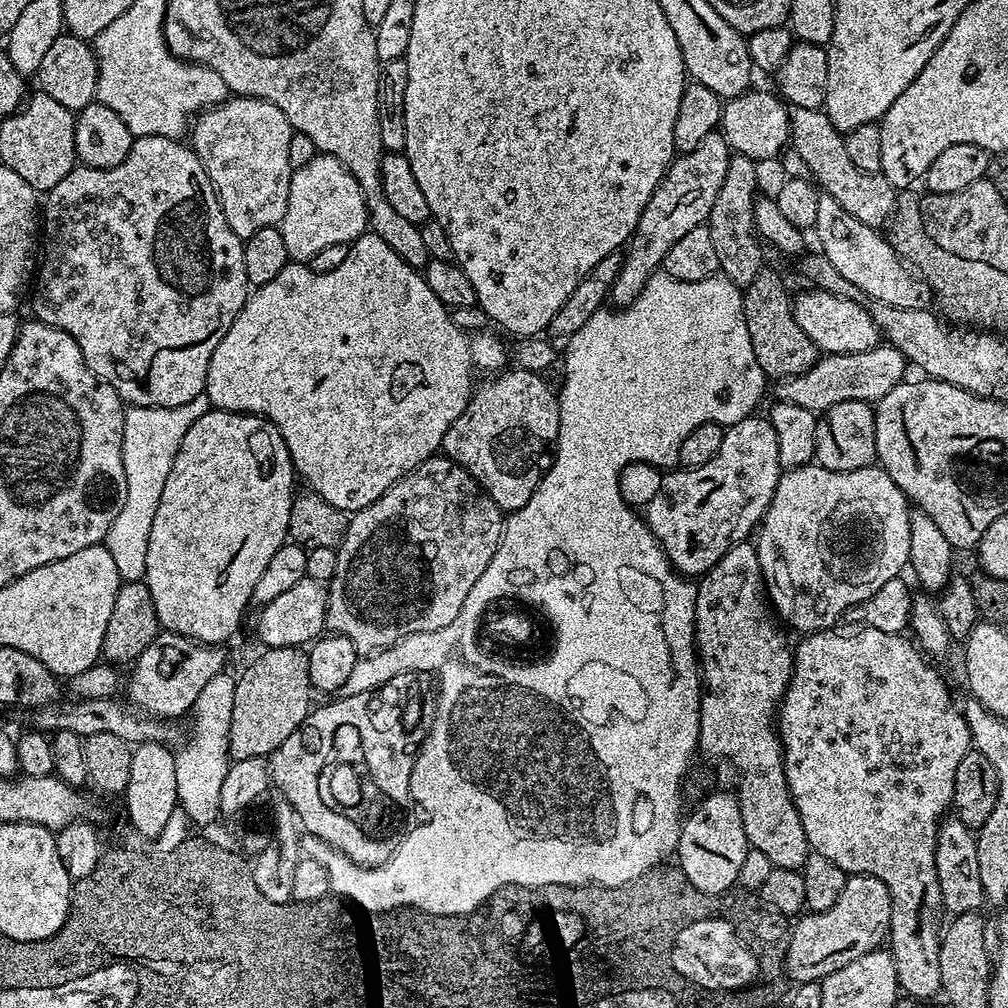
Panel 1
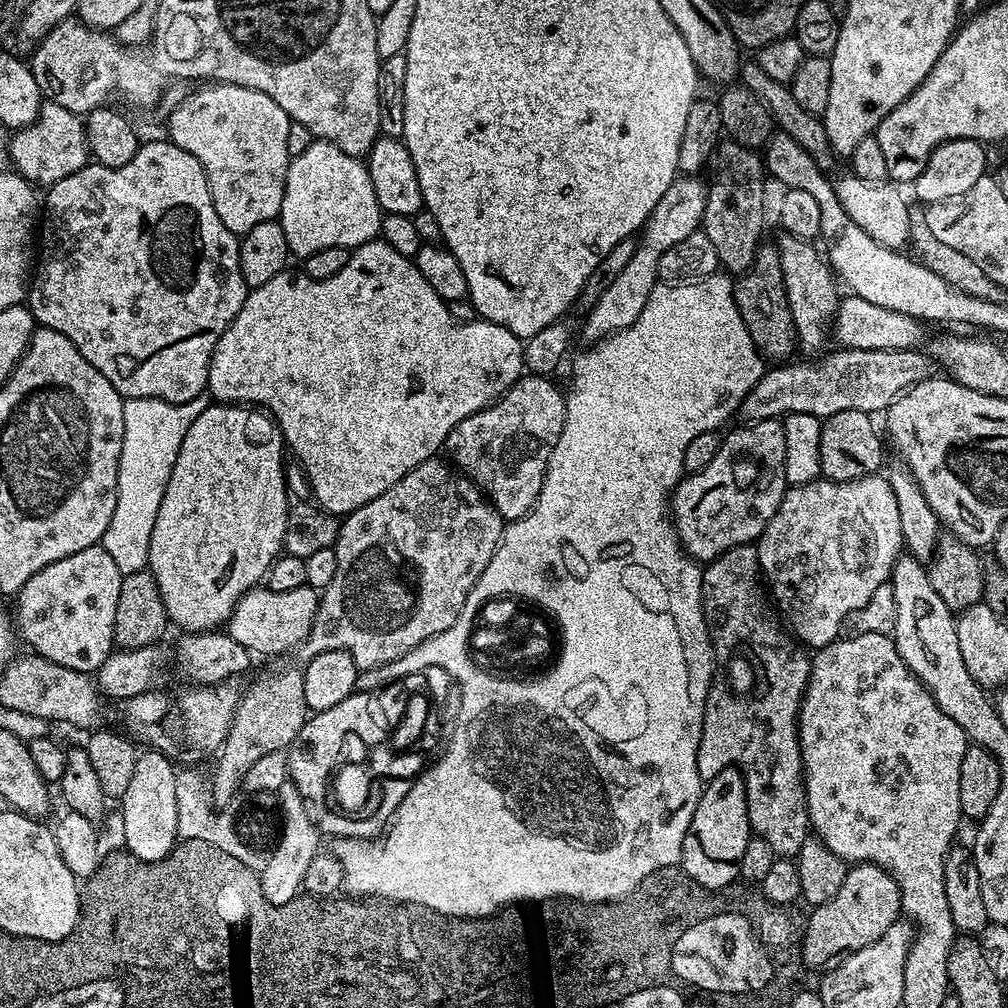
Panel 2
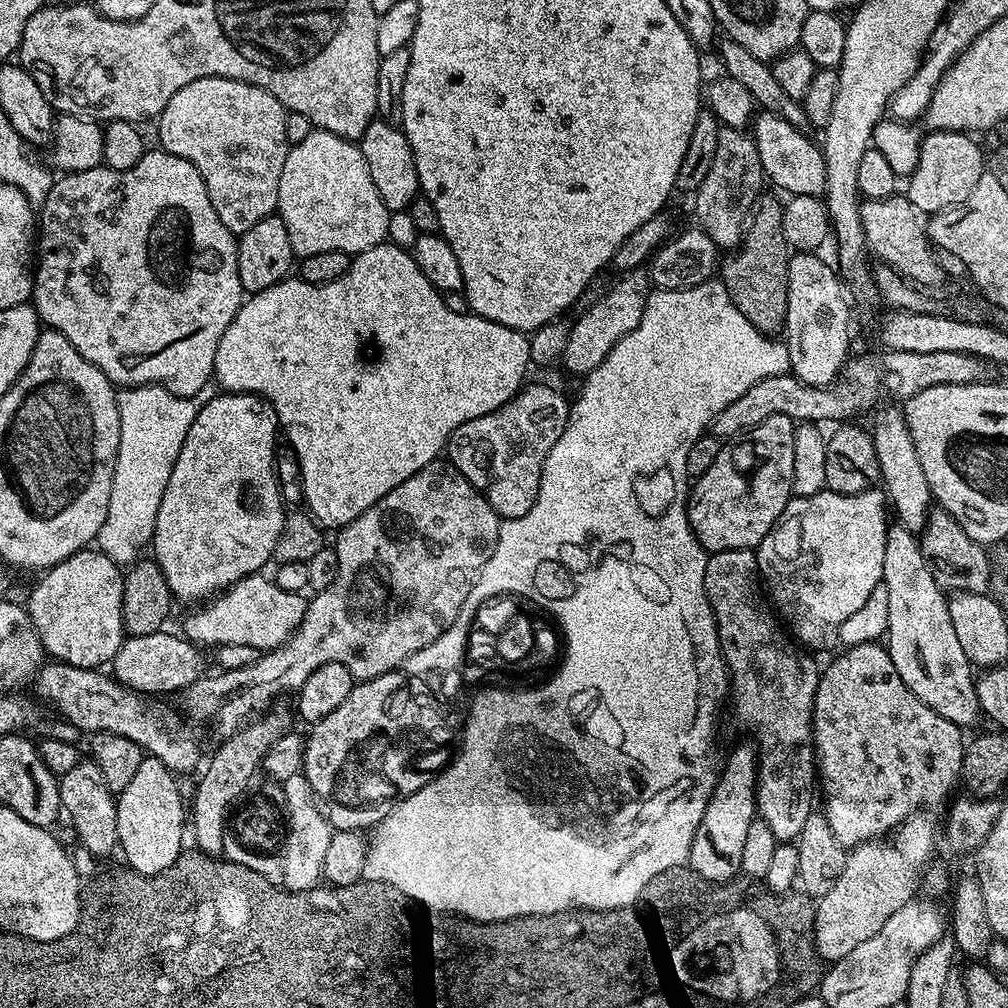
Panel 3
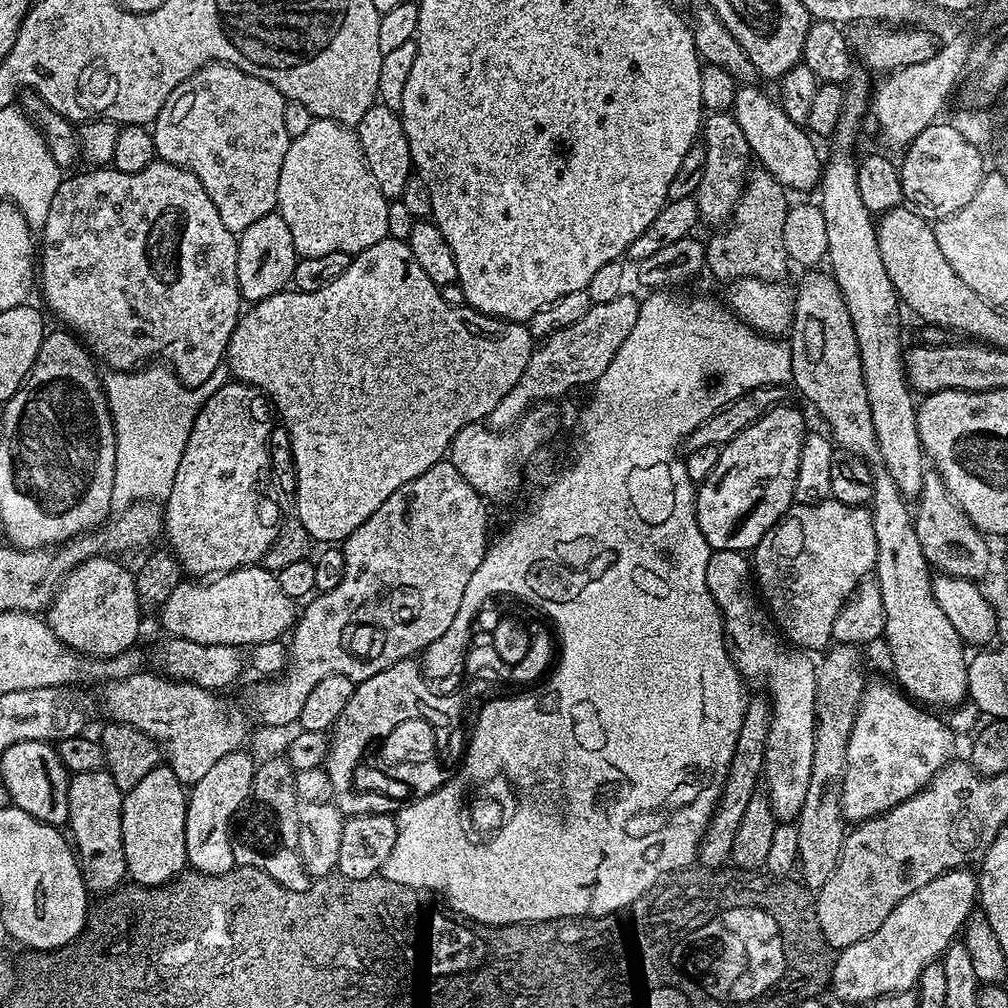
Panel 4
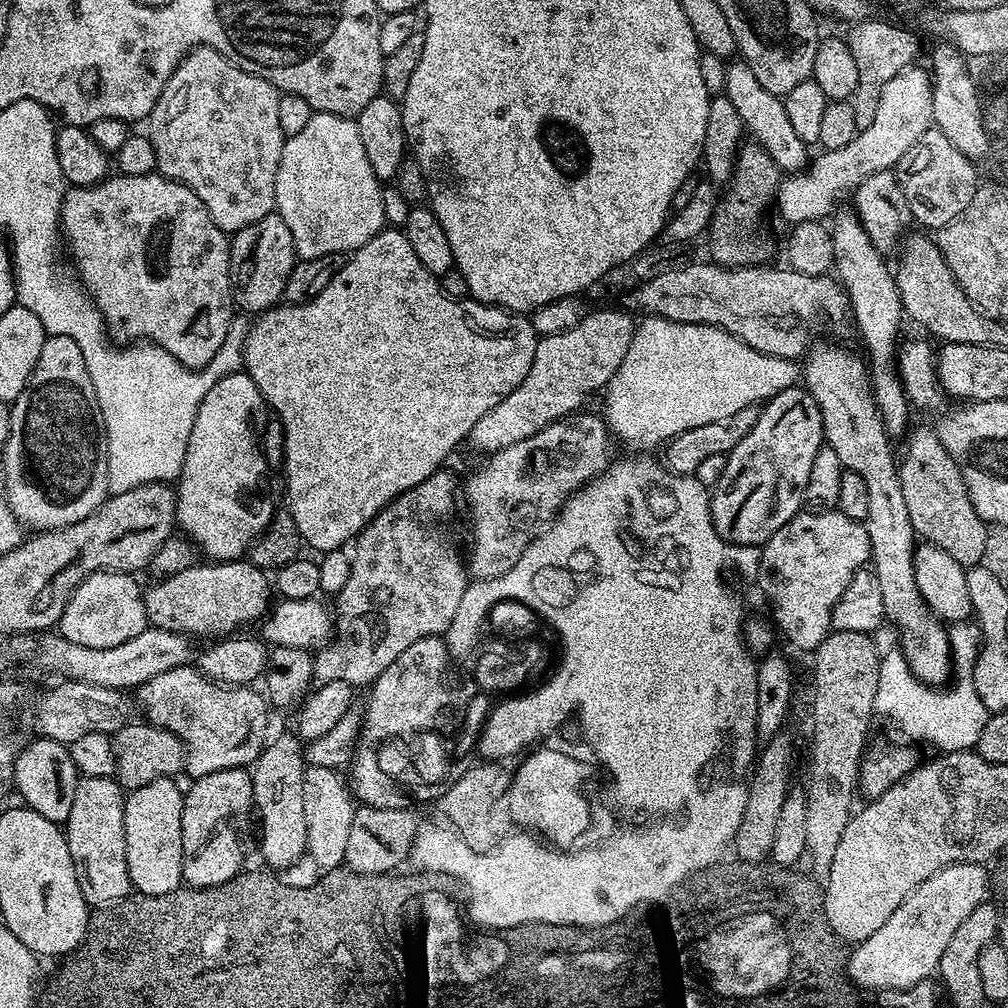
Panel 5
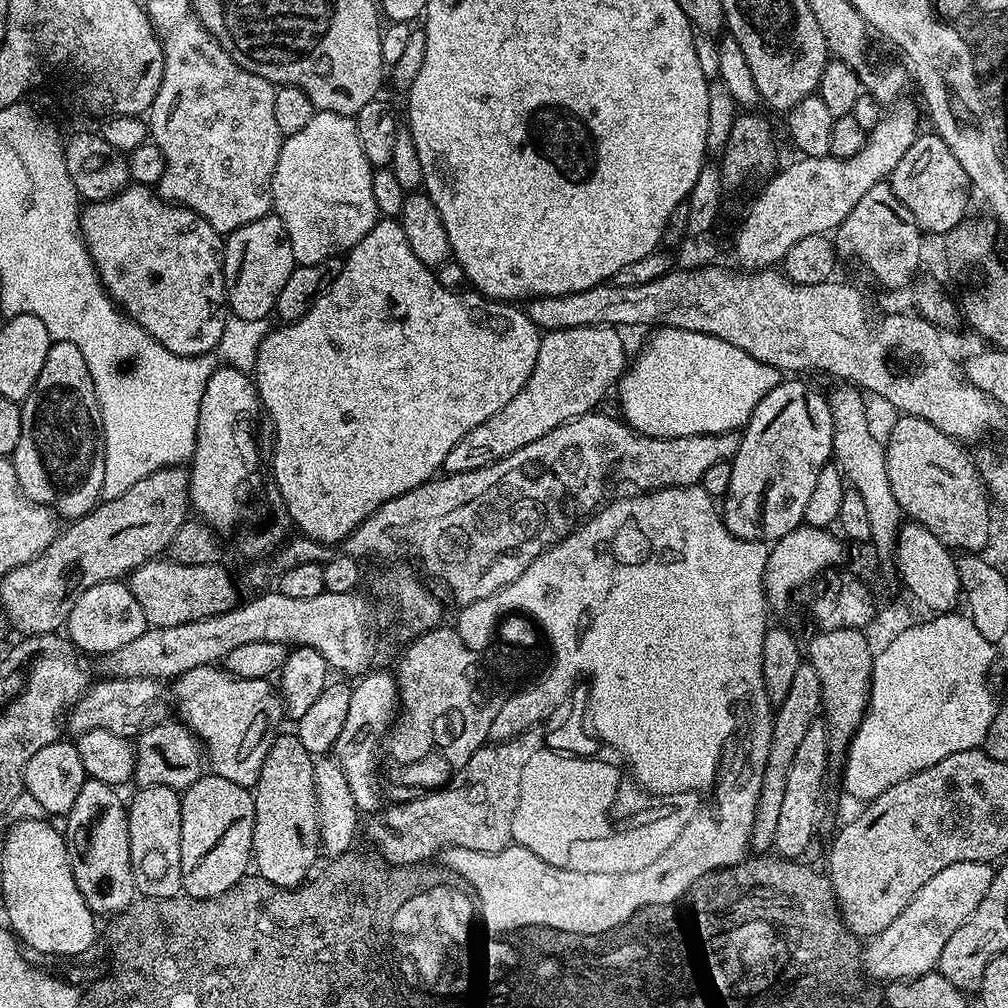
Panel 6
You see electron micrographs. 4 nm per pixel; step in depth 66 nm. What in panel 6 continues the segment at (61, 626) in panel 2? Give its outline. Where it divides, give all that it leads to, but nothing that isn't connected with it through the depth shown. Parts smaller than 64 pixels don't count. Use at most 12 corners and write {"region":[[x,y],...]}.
{"region":[[127,583],[95,584],[70,610],[67,639],[107,654],[148,627]]}

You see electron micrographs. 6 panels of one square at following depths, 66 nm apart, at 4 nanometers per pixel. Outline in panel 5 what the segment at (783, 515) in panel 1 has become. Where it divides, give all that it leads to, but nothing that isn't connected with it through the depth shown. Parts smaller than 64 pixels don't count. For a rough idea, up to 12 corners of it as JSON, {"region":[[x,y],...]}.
{"region":[[801,510],[762,546],[775,627],[808,654],[871,561],[861,521]]}

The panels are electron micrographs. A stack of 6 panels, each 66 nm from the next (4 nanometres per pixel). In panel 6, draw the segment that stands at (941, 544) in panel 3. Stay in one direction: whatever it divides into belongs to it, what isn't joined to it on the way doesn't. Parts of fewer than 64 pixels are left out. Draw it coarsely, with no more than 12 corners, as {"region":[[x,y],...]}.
{"region":[[895,417],[886,470],[901,513],[983,553],[977,465],[922,418]]}

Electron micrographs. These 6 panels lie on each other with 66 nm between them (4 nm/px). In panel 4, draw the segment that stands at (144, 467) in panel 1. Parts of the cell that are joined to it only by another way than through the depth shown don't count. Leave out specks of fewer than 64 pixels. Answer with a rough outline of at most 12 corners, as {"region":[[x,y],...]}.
{"region":[[167,366],[109,371],[113,509],[167,497],[198,410]]}

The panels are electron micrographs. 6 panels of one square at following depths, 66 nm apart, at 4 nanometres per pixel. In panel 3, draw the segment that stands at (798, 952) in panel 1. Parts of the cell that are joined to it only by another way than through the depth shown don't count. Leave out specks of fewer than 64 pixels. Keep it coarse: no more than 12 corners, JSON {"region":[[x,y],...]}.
{"region":[[909,816],[848,852],[815,901],[821,961],[846,958],[921,891],[936,824]]}

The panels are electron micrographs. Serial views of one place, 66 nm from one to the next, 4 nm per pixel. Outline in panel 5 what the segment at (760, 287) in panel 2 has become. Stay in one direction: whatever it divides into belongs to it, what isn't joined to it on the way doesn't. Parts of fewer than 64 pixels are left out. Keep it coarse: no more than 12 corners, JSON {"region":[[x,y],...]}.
{"region":[[741,143],[706,233],[711,263],[764,266],[760,219],[782,173],[763,144]]}

